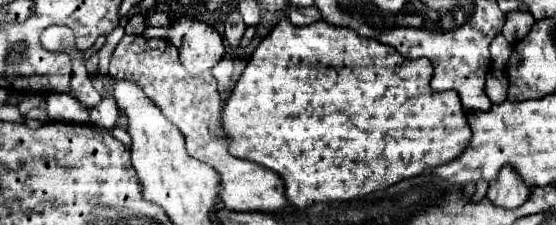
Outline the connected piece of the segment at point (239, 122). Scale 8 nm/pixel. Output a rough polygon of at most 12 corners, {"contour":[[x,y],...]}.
{"contour":[[282,18],[222,108],[296,208],[470,144],[432,62]]}

